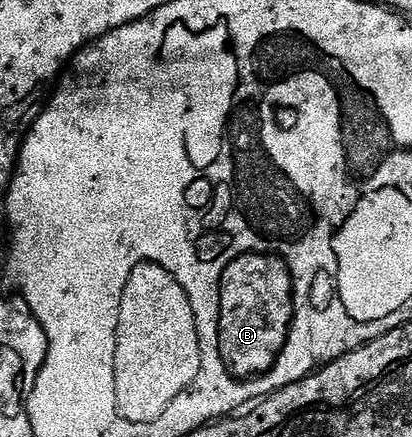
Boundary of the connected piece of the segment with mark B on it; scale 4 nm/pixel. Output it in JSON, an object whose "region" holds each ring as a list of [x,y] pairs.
{"region":[[[242,254],[236,260],[232,260],[232,264],[228,264],[228,268],[222,271],[220,281],[216,286],[216,329],[218,331],[218,351],[222,357],[222,362],[226,366],[228,373],[233,378],[249,380],[257,378],[260,374],[266,374],[276,364],[276,360],[280,356],[280,352],[284,348],[284,344],[290,335],[290,325],[294,323],[294,277],[290,274],[290,267],[286,265],[283,258],[279,258],[277,254]]]}

